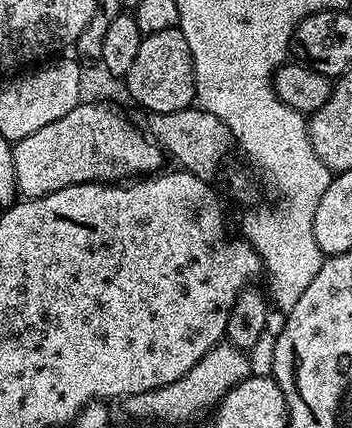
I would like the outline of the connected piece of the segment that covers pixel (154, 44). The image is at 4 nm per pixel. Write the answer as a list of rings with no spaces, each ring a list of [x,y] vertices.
[[[177,27],[141,36],[138,56],[126,78],[128,93],[149,114],[182,111],[196,101],[196,76],[190,46]]]

